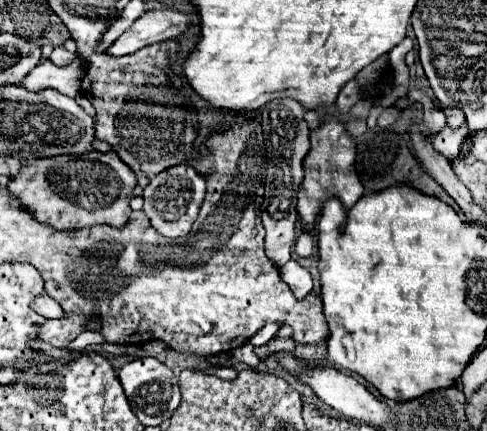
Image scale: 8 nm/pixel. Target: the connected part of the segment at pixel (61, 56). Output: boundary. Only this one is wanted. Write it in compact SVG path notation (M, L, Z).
M57 46L53 52L51 52L51 56L49 56L49 60L53 62L53 64L57 64L59 67L65 67L72 62L72 55L63 48L63 46Z

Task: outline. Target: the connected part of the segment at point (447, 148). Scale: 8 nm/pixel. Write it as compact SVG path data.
M463 124L459 128L445 126L437 132L431 132L429 138L431 138L431 144L435 150L439 150L443 156L447 156L447 160L453 160L453 156L457 156L459 148L461 148L465 134L467 134L467 124Z

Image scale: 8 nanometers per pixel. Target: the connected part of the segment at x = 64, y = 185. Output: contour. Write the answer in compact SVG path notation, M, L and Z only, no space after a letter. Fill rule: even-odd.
M89 150L85 154L67 154L67 156L55 156L47 160L35 160L33 164L25 164L19 174L9 182L9 190L21 200L25 208L33 212L33 216L49 224L57 230L79 230L85 226L95 226L95 224L111 224L115 228L123 228L127 224L127 216L117 218L117 220L107 220L107 194L111 192L133 192L137 186L137 178L133 170L111 150L111 152L99 152L99 150Z

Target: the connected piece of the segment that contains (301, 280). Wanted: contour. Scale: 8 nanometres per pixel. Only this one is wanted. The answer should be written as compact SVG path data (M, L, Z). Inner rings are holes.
M289 260L287 264L281 266L281 278L285 278L285 282L289 284L289 288L293 288L293 294L297 298L303 298L313 290L313 280L309 270L303 268L297 260Z

